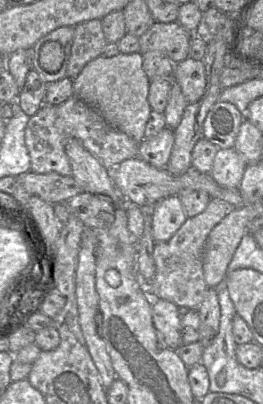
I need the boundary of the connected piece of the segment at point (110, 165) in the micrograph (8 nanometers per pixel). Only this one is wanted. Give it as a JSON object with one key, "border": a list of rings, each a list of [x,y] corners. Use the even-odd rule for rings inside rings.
{"border":[[[72,96],[58,105],[47,104],[44,100],[38,112],[30,117],[25,129],[25,144],[31,161],[30,171],[37,174],[57,173],[72,176],[72,168],[65,152],[68,138],[80,140],[107,170],[115,169],[123,161],[138,156],[137,142],[125,133],[113,129],[95,109]]]}

